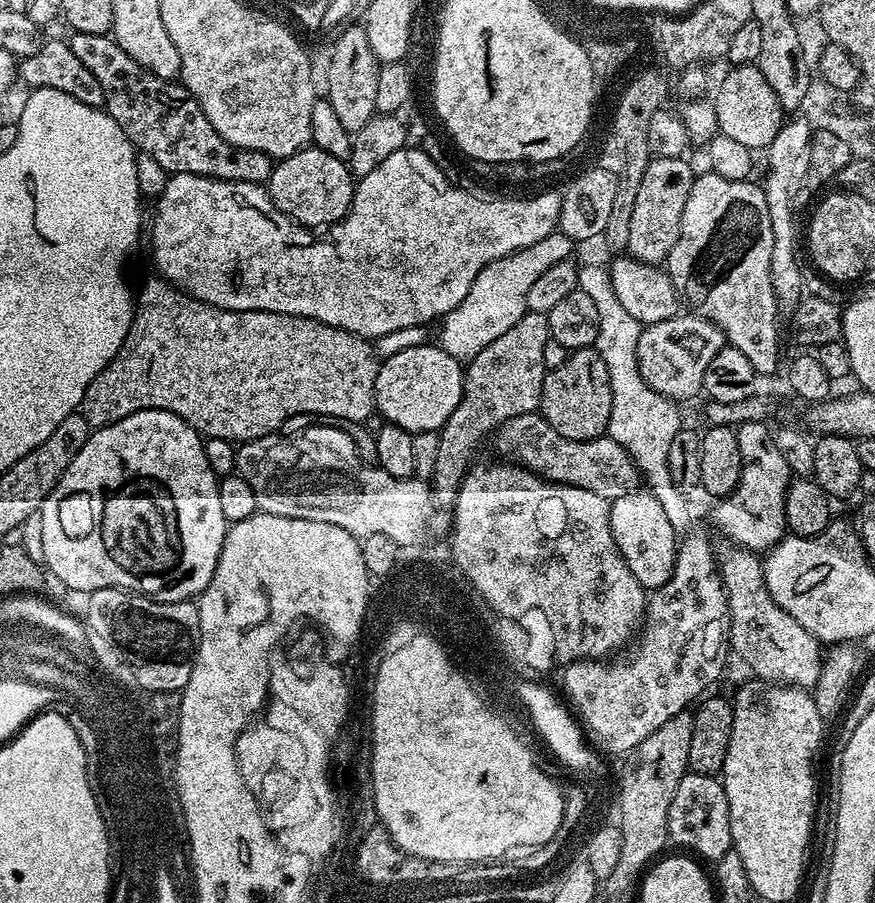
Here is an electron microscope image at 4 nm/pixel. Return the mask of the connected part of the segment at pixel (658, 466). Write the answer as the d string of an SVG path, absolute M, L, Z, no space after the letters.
M592 264L583 265L580 268L579 291L590 294L590 298L594 298L594 306L598 306L600 321L594 347L602 362L606 362L606 374L610 374L612 395L607 435L611 436L614 442L618 442L618 446L622 446L636 464L647 491L651 492L654 498L658 498L658 502L662 502L662 510L670 526L674 526L678 534L687 534L694 528L692 508L684 497L687 495L670 478L668 466L670 442L674 442L674 434L681 430L680 409L668 397L658 394L642 378L636 357L642 326L632 315L626 314L622 302L618 302L618 294L614 294L609 269L595 268Z

